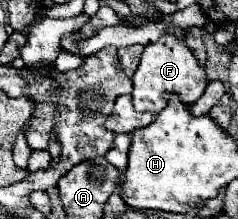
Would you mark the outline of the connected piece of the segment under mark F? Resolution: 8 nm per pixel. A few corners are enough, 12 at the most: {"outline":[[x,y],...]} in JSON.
{"outline":[[186,40],[144,48],[134,110],[158,114],[170,94],[192,106],[208,86]]}

